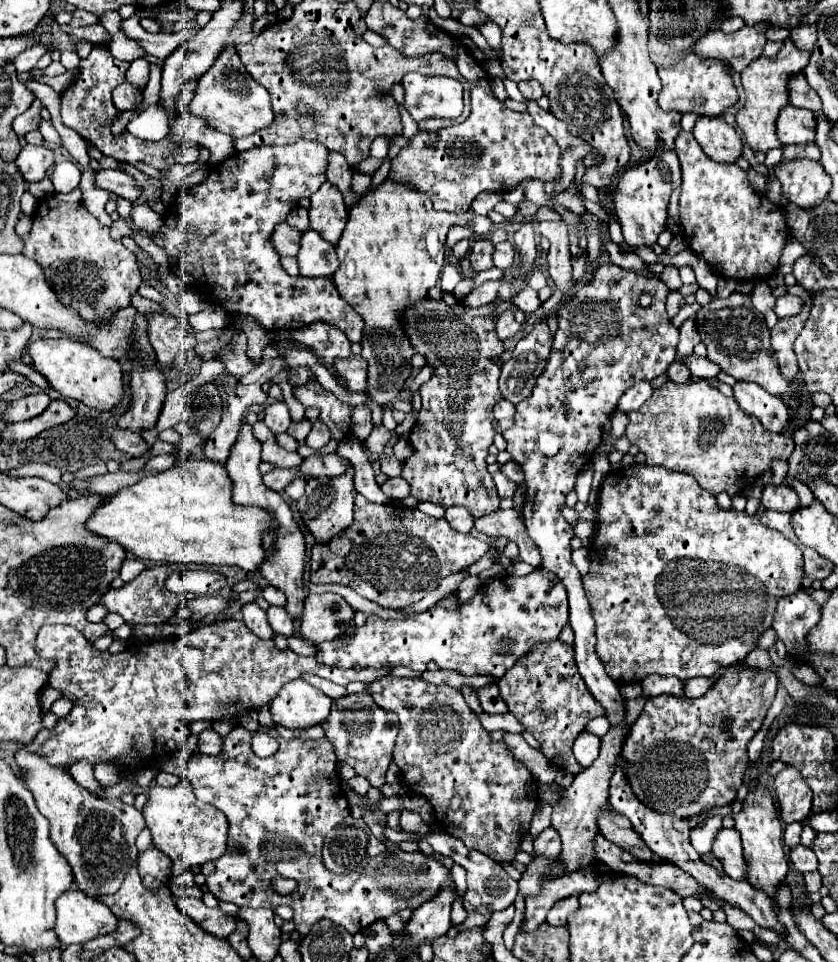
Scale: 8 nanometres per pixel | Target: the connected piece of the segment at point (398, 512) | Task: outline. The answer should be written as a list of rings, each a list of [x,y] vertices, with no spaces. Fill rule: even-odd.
[[[356,494],[354,504],[354,524],[340,534],[340,538],[332,538],[328,544],[316,544],[310,554],[310,582],[312,584],[344,584],[356,590],[360,596],[380,604],[382,608],[408,608],[414,602],[422,600],[426,592],[436,590],[442,578],[448,574],[466,570],[478,558],[488,552],[488,542],[482,542],[470,534],[462,534],[450,528],[450,524],[440,518],[430,518],[420,510],[410,510],[406,506],[392,504],[374,504],[366,500],[362,494]]]

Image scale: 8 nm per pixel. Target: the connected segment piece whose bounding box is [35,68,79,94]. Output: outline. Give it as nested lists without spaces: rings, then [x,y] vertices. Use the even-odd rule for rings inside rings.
[[[79,69],[67,70],[63,74],[55,77],[42,76],[35,78],[38,82],[45,83],[51,86],[57,93],[61,94],[68,88],[76,79]]]

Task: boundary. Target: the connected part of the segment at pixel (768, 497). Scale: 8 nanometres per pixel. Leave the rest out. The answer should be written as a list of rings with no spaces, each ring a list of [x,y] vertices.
[[[768,484],[762,490],[762,506],[768,510],[778,510],[778,512],[792,512],[796,510],[796,506],[800,506],[798,494],[792,486],[786,484]]]

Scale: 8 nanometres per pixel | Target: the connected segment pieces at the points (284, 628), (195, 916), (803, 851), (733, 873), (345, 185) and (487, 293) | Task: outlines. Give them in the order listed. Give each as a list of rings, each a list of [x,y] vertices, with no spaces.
[[[270,606],[268,608],[268,622],[274,628],[276,634],[286,634],[290,636],[294,630],[294,620],[288,616],[288,612],[280,606]]]
[[[178,898],[180,910],[210,934],[226,938],[236,930],[236,918],[224,914],[220,908],[208,908],[200,898]]]
[[[798,844],[798,846],[792,846],[790,850],[788,850],[788,856],[790,856],[790,864],[798,870],[798,872],[812,872],[812,870],[816,870],[816,866],[818,866],[818,862],[816,862],[816,854],[808,848],[808,846],[804,846],[804,844]]]
[[[720,828],[712,844],[712,854],[722,862],[724,872],[732,880],[746,880],[748,864],[744,860],[740,832],[736,828]]]
[[[330,152],[328,156],[328,170],[326,170],[326,178],[328,182],[336,184],[338,190],[342,192],[344,196],[344,202],[346,206],[354,206],[356,198],[360,198],[358,194],[352,194],[352,188],[350,188],[350,180],[352,180],[352,172],[350,172],[350,166],[346,162],[346,158],[340,154],[340,152]]]
[[[486,282],[486,284],[482,284],[480,288],[476,288],[476,290],[472,290],[472,292],[468,294],[468,302],[476,304],[476,306],[494,302],[496,296],[498,296],[498,288],[500,288],[498,282]]]

